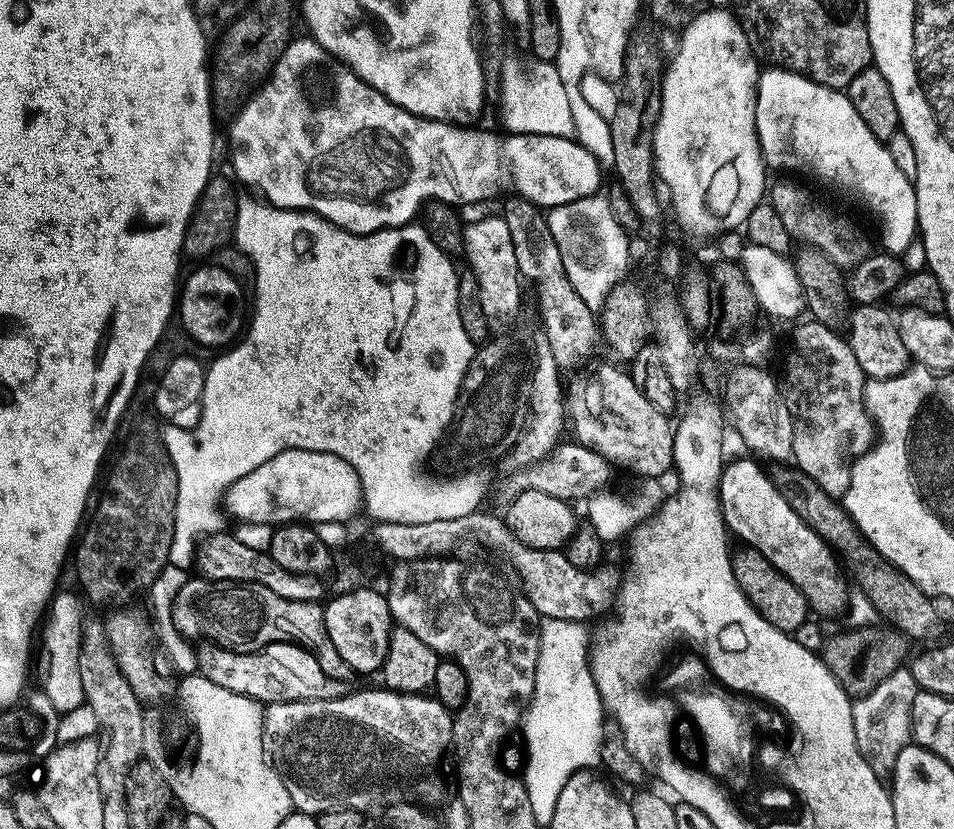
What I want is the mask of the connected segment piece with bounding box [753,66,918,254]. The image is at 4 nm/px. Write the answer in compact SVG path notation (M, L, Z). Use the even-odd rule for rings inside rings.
M768 66L765 69L764 73L762 71L759 73L758 79L754 84L755 108L753 110L755 135L759 144L759 154L763 157L764 164L769 169L781 168L784 172L801 172L804 176L813 176L814 179L821 180L826 187L833 188L836 192L845 192L848 196L857 196L876 215L876 220L880 223L880 240L884 243L883 251L888 254L904 254L904 251L911 246L912 240L914 244L918 236L918 229L916 227L916 185L913 177L902 174L902 170L898 170L894 158L890 158L890 150L887 143L874 138L874 134L870 134L870 126L866 126L866 122L862 122L862 118L858 118L858 110L854 110L850 98L843 91L827 88L818 82L809 80L806 76L799 76L797 72L787 72L784 68Z

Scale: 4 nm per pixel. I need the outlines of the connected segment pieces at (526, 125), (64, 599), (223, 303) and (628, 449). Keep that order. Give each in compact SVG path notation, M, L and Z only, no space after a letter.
M533 59L528 68L528 84L508 84L502 88L500 102L504 106L504 124L512 134L546 134L573 138L574 114L570 114L570 97L566 94L564 77L555 63Z
M61 589L49 601L49 607L42 626L44 634L42 642L48 654L46 676L44 678L44 692L49 704L59 715L69 713L85 705L82 678L78 673L78 647L81 645L81 626L84 621L82 614L83 599L74 593Z
M208 263L205 268L196 268L188 277L183 277L184 285L178 288L178 320L180 316L179 327L201 349L220 350L231 345L245 331L245 289L230 272L217 267L215 263Z
M600 364L593 372L580 372L577 376L572 376L569 380L566 380L566 391L563 393L564 401L564 414L566 417L567 427L571 430L571 439L575 443L592 448L598 453L599 456L604 456L613 465L625 464L632 472L637 472L641 478L660 478L663 477L663 472L671 473L674 468L674 428L670 423L668 425L669 417L665 413L659 412L654 406L650 406L650 402L646 402L646 394L642 394L642 390L638 390L636 383L632 381L631 375L627 371L624 372L620 368L615 368L612 364Z

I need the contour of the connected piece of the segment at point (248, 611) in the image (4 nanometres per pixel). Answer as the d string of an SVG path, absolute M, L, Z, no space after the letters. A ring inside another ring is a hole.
M189 578L173 602L173 625L185 640L195 641L197 628L215 647L232 652L255 652L267 644L291 641L309 651L328 677L343 680L349 675L347 662L342 654L338 654L334 642L330 642L330 634L326 634L323 603L282 598L282 594L274 594L274 590L261 584L232 584L229 580L217 580L210 586L207 579L199 579Z

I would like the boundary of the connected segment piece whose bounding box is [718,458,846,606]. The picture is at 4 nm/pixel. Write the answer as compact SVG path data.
M729 459L724 466L718 483L720 514L724 518L724 527L733 537L736 536L747 547L758 550L772 563L802 594L809 605L836 604L843 601L846 590L840 582L840 572L836 569L833 549L812 529L786 502L786 498L776 486L775 479L769 477L755 459Z

